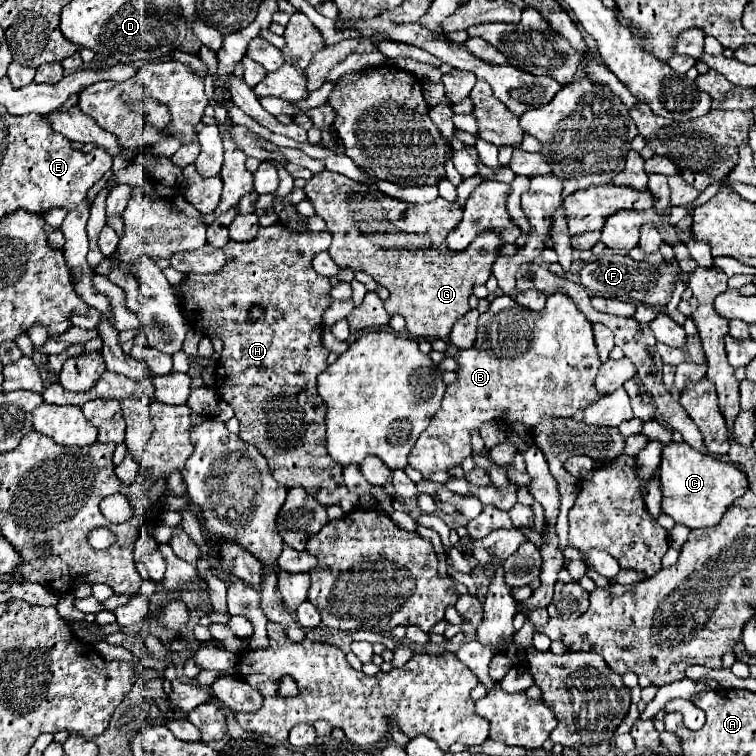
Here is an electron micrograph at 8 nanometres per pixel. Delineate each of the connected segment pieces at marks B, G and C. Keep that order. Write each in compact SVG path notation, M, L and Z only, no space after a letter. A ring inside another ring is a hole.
M563 292L551 294L541 312L531 312L509 296L495 296L489 310L479 316L475 344L459 350L453 358L459 366L457 380L447 386L439 412L435 412L431 424L419 436L409 454L409 466L419 470L425 480L429 480L435 472L461 466L461 462L471 456L471 434L489 420L497 420L507 426L519 422L525 430L531 430L531 436L535 436L535 426L539 420L543 420L543 416L571 418L577 410L583 410L591 400L599 400L601 396L595 388L595 374L601 362L597 356L591 322Z
M327 170L307 180L305 194L333 234L329 248L333 262L343 270L363 270L385 286L389 290L387 312L401 314L413 338L445 340L449 336L455 320L471 310L467 304L471 288L487 282L491 264L503 246L499 232L479 232L467 250L447 252L443 240L463 216L457 200L449 202L439 196L429 204L409 204ZM401 248L403 252L397 252Z
M669 442L663 448L659 482L663 490L663 512L687 528L715 526L733 500L743 496L745 488L749 486L745 474L731 462L701 454L687 442Z

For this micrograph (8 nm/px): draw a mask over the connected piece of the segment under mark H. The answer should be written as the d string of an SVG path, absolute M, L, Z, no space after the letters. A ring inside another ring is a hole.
M273 224L269 228L259 228L257 232L257 238L251 240L251 242L235 242L235 240L229 240L227 246L225 246L225 256L227 256L227 264L219 270L219 272L213 272L213 274L195 274L195 276L185 276L181 280L181 284L173 286L175 290L175 296L179 298L181 302L181 308L183 308L183 314L185 318L189 320L191 328L197 330L197 326L201 326L201 330L205 334L215 334L217 338L223 340L225 348L221 352L221 358L219 358L219 364L215 368L215 388L217 388L217 394L221 396L221 400L225 400L233 410L235 410L235 416L239 418L241 422L241 432L239 436L247 442L247 444L253 444L255 448L259 448L259 452L267 458L267 464L271 468L271 474L273 478L283 484L285 488L293 488L293 486L303 486L307 490L309 496L315 496L315 500L319 500L321 504L329 506L329 504L337 504L339 508L343 510L355 510L359 508L359 496L351 494L343 482L343 466L339 466L337 462L331 460L331 456L327 456L327 450L325 450L325 408L323 408L323 400L319 398L317 394L317 376L327 368L327 356L329 356L329 350L323 348L321 344L321 332L323 332L323 322L321 322L321 316L323 312L329 308L329 304L333 302L331 298L331 284L329 284L329 278L325 276L319 276L313 266L311 266L311 260L317 252L323 252L327 250L331 244L331 234L329 232L287 232L287 228L283 228L283 224ZM251 304L261 304L265 308L265 316L261 320L255 320L255 322L249 322L247 320L247 308Z

